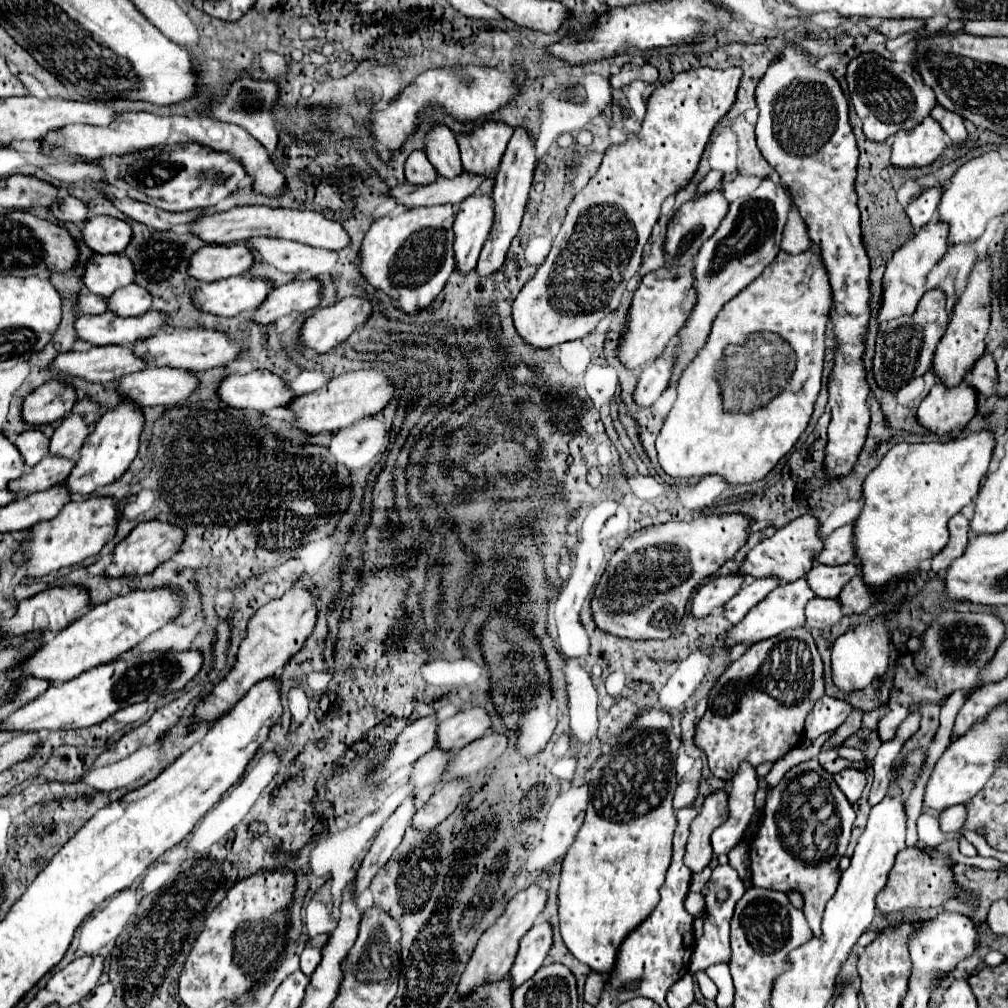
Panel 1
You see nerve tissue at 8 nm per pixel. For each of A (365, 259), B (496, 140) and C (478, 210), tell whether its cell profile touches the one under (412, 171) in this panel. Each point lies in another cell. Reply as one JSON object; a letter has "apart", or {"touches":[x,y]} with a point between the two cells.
{"A":"apart","B":"apart","C":"apart"}

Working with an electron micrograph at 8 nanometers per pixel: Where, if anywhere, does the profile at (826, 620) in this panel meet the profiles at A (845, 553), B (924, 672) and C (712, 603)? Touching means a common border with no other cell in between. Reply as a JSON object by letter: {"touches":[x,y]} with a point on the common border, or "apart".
{"A":"apart","B":"apart","C":"apart"}

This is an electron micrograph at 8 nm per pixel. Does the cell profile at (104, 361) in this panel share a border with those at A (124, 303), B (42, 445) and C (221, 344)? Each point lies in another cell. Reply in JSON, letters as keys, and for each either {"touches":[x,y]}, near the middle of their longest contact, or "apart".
{"A":"apart","B":"apart","C":{"touches":[139,357]}}

